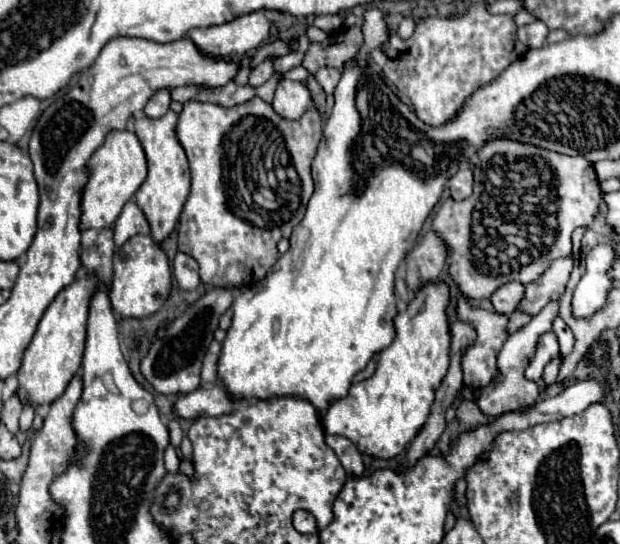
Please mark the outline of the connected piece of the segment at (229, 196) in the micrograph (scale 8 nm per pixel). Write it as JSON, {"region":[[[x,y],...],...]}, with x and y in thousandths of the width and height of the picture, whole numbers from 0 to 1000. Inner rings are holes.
{"region":[[[418,178],[379,197],[308,182],[295,193],[282,244],[302,281],[308,320],[306,355],[285,425],[289,458],[321,483],[321,509],[331,524],[376,531],[415,524],[450,476],[450,439],[469,432],[473,417],[489,403],[495,369],[508,351],[502,300],[521,252],[518,208],[505,197],[485,219],[463,222]]]}

